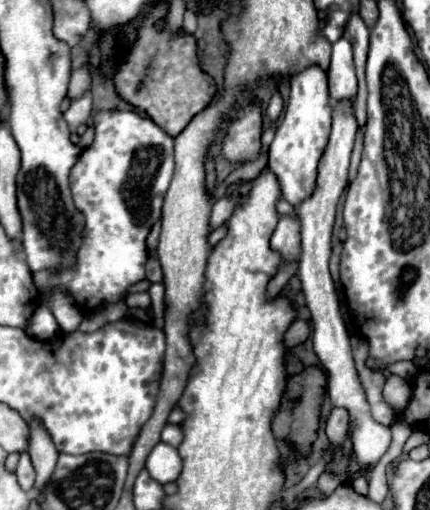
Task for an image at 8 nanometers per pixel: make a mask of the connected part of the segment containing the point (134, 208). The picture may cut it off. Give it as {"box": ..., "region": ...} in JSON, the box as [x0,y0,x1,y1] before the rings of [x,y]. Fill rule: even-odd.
{"box":[34,111,174,309],"region":[[[98,111],[94,115],[96,137],[94,143],[82,151],[78,163],[72,167],[70,185],[76,207],[86,217],[84,229],[84,245],[78,251],[78,265],[72,271],[62,273],[34,273],[34,281],[38,287],[48,285],[64,285],[74,295],[78,307],[98,309],[102,303],[118,301],[124,291],[144,279],[144,265],[148,259],[146,237],[156,219],[160,219],[160,209],[164,203],[164,193],[174,175],[174,137],[170,137],[164,129],[160,129],[150,117],[138,111]]]}

